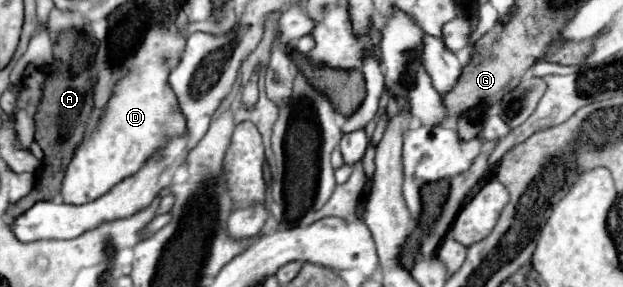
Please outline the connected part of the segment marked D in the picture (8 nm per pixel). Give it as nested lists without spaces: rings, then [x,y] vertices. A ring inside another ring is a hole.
[[[152,25],[140,43],[140,71],[130,71],[116,89],[100,123],[76,149],[62,183],[62,199],[70,205],[84,205],[108,193],[116,183],[134,175],[144,161],[156,153],[168,135],[184,133],[184,119],[176,111],[176,97],[168,87],[168,73],[176,67],[186,39],[162,25]]]

